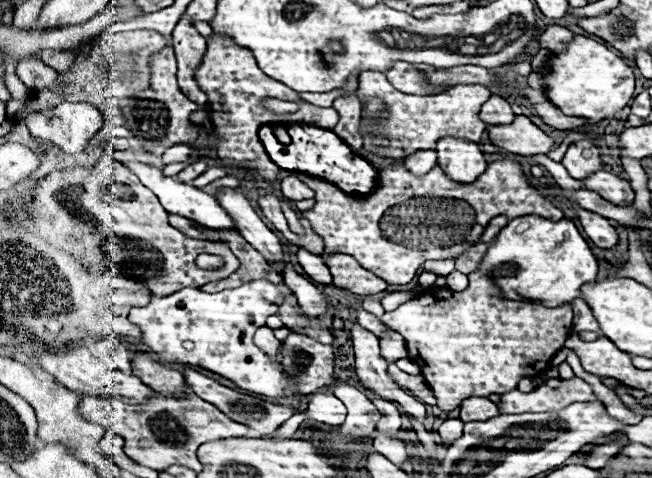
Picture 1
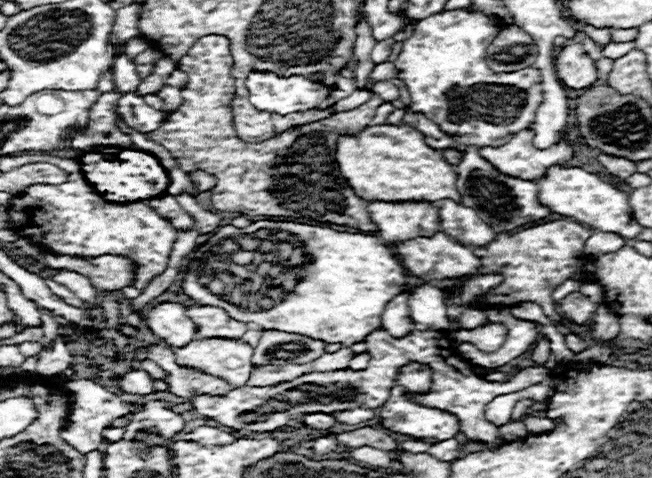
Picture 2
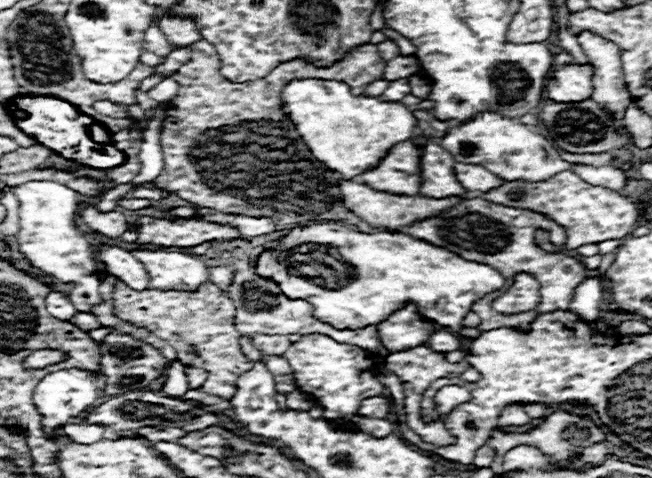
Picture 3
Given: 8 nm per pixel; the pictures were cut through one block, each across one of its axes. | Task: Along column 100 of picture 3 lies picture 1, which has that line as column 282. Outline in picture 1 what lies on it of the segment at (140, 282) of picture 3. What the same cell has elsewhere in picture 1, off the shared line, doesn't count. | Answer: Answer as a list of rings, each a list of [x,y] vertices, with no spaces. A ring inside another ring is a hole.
[[[222,190],[218,194],[218,202],[222,204],[222,208],[226,208],[226,212],[230,212],[230,216],[236,222],[238,232],[246,238],[246,242],[258,250],[268,262],[282,262],[284,260],[284,252],[282,252],[282,244],[278,240],[278,236],[268,230],[268,226],[258,218],[258,214],[252,210],[248,198],[236,190]]]

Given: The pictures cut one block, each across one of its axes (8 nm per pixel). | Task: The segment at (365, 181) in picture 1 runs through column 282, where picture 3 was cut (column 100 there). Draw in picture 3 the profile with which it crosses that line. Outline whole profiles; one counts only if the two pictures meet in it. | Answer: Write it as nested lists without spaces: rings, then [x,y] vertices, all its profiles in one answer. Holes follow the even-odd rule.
[[[24,96],[24,98],[16,98],[10,104],[10,112],[16,120],[16,126],[20,130],[24,130],[28,136],[32,136],[38,144],[48,146],[50,150],[58,152],[60,156],[68,158],[68,160],[76,160],[84,166],[92,166],[98,170],[106,170],[106,168],[114,168],[120,166],[124,162],[124,152],[120,152],[118,148],[114,148],[112,144],[98,144],[90,138],[88,128],[92,124],[96,124],[96,120],[92,120],[90,116],[84,116],[80,110],[76,110],[72,104],[64,102],[64,100],[56,100],[50,96]]]

